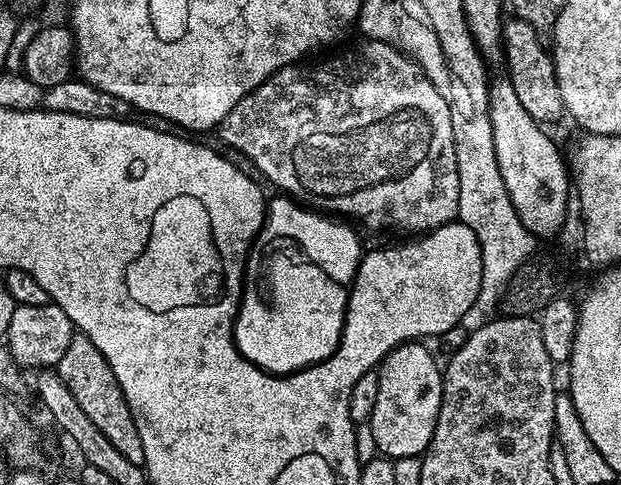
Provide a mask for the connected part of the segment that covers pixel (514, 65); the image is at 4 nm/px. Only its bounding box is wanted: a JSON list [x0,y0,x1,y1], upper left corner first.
[502,18,567,126]

